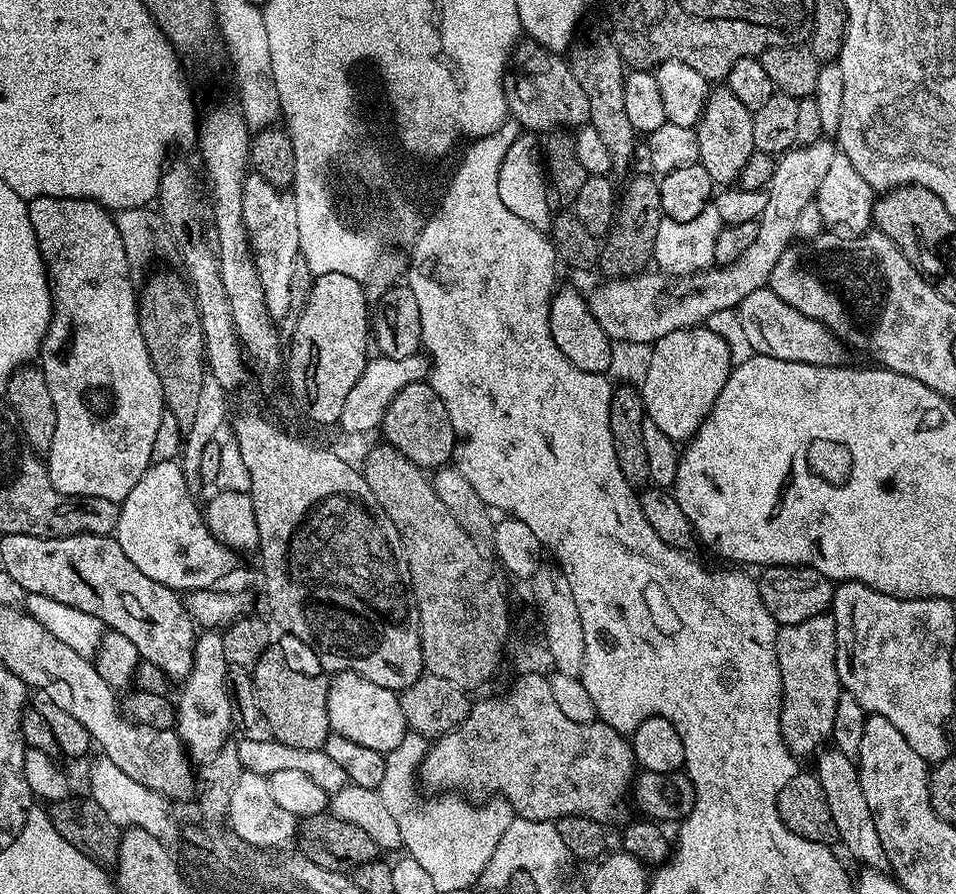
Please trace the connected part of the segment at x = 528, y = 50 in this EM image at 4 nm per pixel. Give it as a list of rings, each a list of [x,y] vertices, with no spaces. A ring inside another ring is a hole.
[[[520,42],[514,49],[514,63],[511,65],[510,72],[510,83],[506,88],[508,111],[511,119],[520,123],[521,129],[529,133],[547,134],[553,130],[575,130],[588,124],[590,101],[586,99],[582,86],[578,86],[578,78],[574,78],[569,61],[563,55],[547,52],[540,44]]]

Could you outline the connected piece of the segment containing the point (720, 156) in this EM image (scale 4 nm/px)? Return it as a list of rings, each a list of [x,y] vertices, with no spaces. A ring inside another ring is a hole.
[[[716,86],[708,93],[704,113],[701,114],[700,123],[695,130],[700,155],[698,162],[706,166],[706,174],[710,174],[713,185],[735,185],[742,174],[742,166],[750,162],[750,154],[756,151],[752,111],[742,106],[742,102],[738,102],[737,96],[726,86]]]

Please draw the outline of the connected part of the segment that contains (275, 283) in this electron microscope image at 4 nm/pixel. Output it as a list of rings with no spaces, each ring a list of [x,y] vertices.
[[[249,175],[242,194],[242,222],[252,246],[252,257],[256,259],[266,310],[278,322],[293,311],[292,279],[296,276],[296,264],[298,268],[300,260],[296,202],[285,189],[275,188],[266,182],[266,178]]]

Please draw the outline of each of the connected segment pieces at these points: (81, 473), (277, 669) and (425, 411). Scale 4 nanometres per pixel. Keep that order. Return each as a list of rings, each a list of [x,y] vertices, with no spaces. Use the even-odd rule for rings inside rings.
[[[39,196],[36,200],[28,201],[28,213],[30,214],[30,226],[34,230],[40,252],[48,266],[48,279],[52,286],[52,317],[38,357],[38,366],[44,371],[46,386],[50,386],[50,398],[54,398],[54,414],[56,415],[54,442],[50,442],[46,453],[48,477],[54,490],[58,490],[63,496],[106,498],[122,502],[126,498],[126,494],[130,494],[130,490],[134,490],[134,486],[138,486],[138,478],[142,478],[142,474],[146,474],[148,467],[154,463],[152,458],[154,437],[162,422],[162,414],[166,410],[162,382],[158,382],[158,374],[154,374],[154,362],[150,362],[150,352],[146,350],[146,342],[142,338],[138,290],[132,286],[134,269],[126,258],[126,246],[122,242],[122,234],[118,230],[113,213],[109,209],[103,208],[98,202]]]
[[[269,646],[250,670],[254,694],[266,722],[270,722],[272,739],[286,746],[298,746],[298,750],[323,748],[328,733],[332,731],[326,698],[329,677],[324,674],[311,676],[288,665],[284,652],[277,646]]]
[[[431,383],[411,384],[393,398],[387,410],[384,411],[383,432],[386,443],[394,446],[394,450],[410,458],[410,462],[414,462],[422,470],[443,468],[453,459],[457,442],[454,426],[450,422],[450,414],[442,398],[438,398]]]

